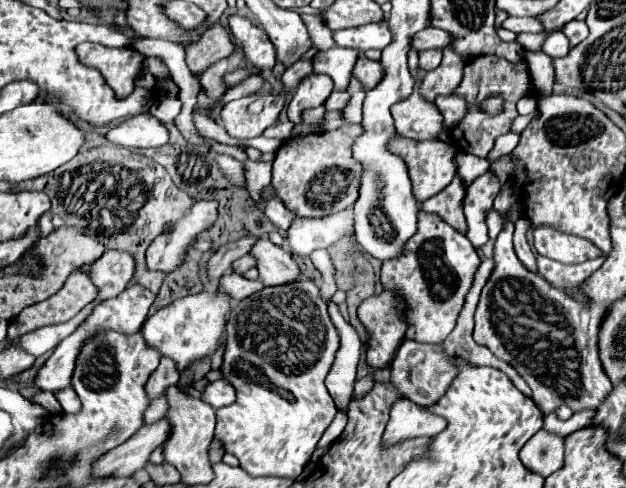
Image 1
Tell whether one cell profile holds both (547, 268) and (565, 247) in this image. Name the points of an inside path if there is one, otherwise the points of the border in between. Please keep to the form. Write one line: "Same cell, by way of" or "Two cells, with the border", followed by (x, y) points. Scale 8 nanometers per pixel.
Two cells, with the border (537, 255), (544, 255), (548, 258), (552, 258), (552, 260), (563, 262), (564, 264), (579, 264), (585, 262), (586, 260), (596, 259), (600, 257)

